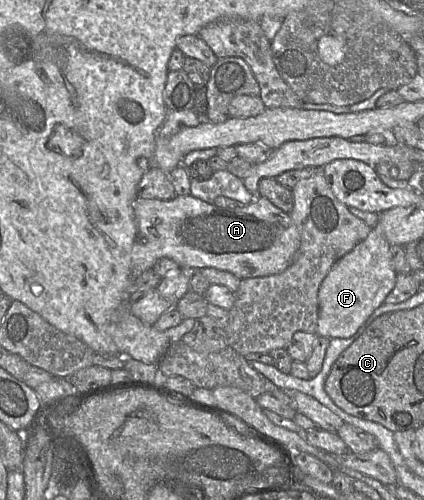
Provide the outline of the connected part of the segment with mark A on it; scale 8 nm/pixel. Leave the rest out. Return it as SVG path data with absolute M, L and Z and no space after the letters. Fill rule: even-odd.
M176 195L171 200L136 198L133 203L137 236L131 252L132 277L153 268L161 258L170 258L180 269L216 268L228 271L239 279L263 277L283 272L292 263L300 246L300 233L290 213L276 207L266 197L255 199L235 209L223 209L192 195Z

